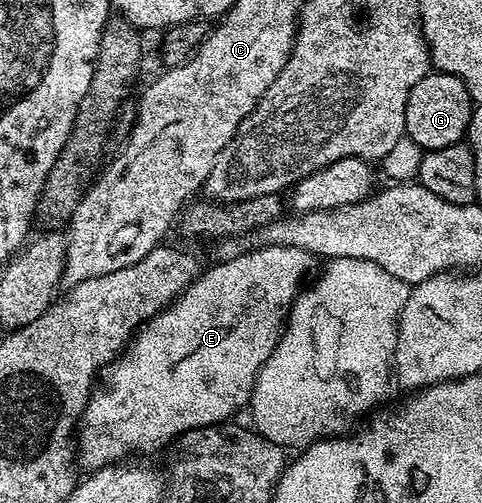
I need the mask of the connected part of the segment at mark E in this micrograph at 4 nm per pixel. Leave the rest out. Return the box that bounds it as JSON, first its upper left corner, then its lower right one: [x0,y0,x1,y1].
[75,245,315,473]

